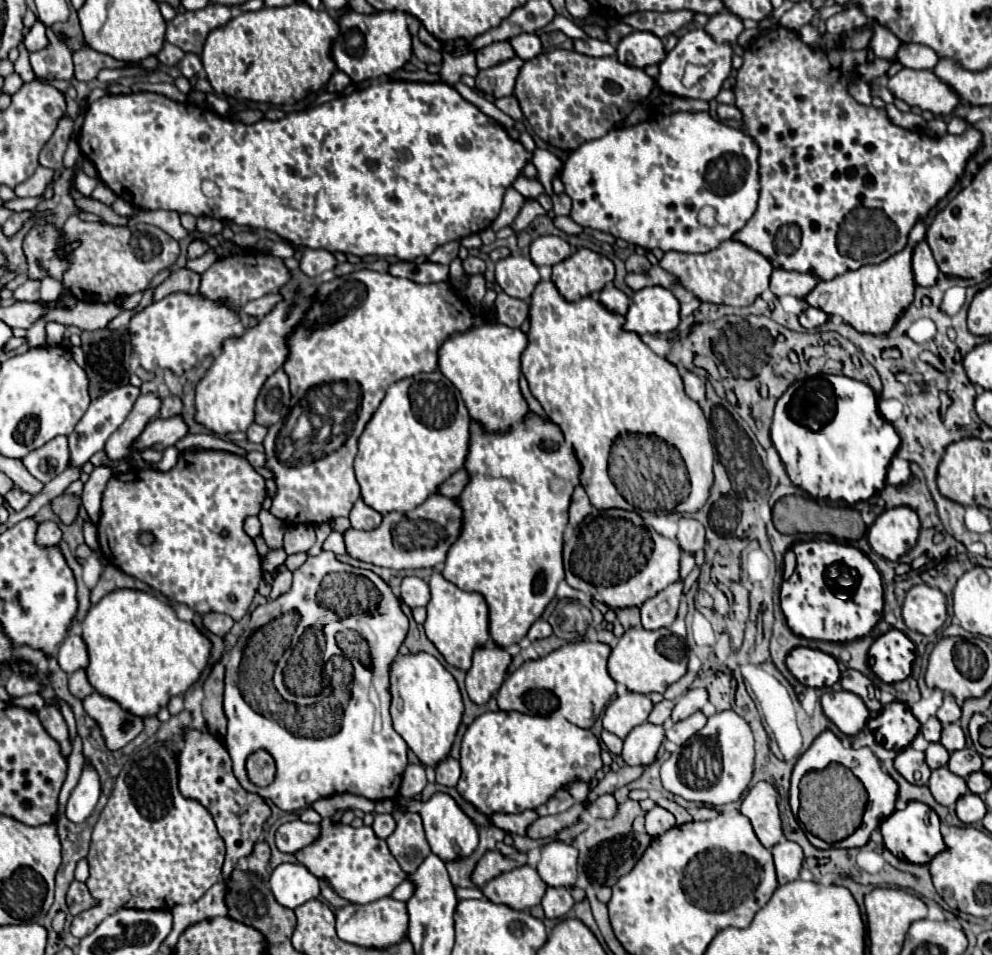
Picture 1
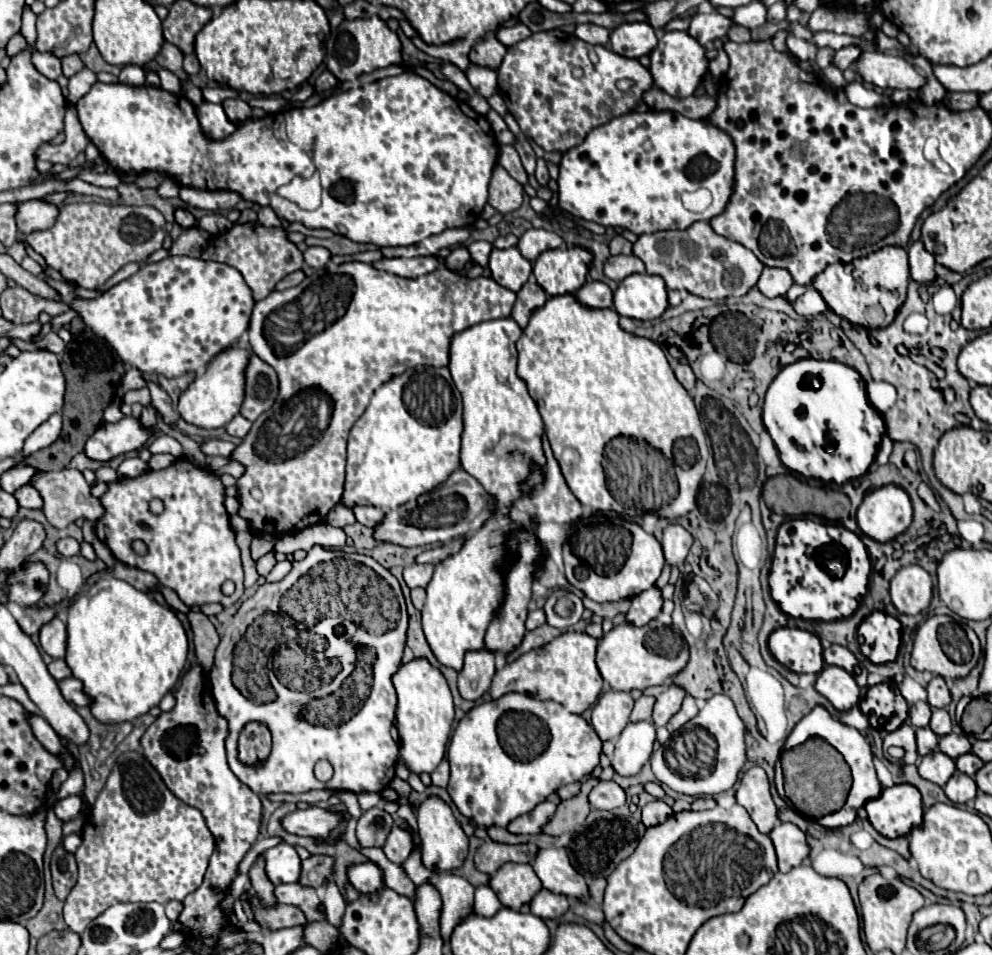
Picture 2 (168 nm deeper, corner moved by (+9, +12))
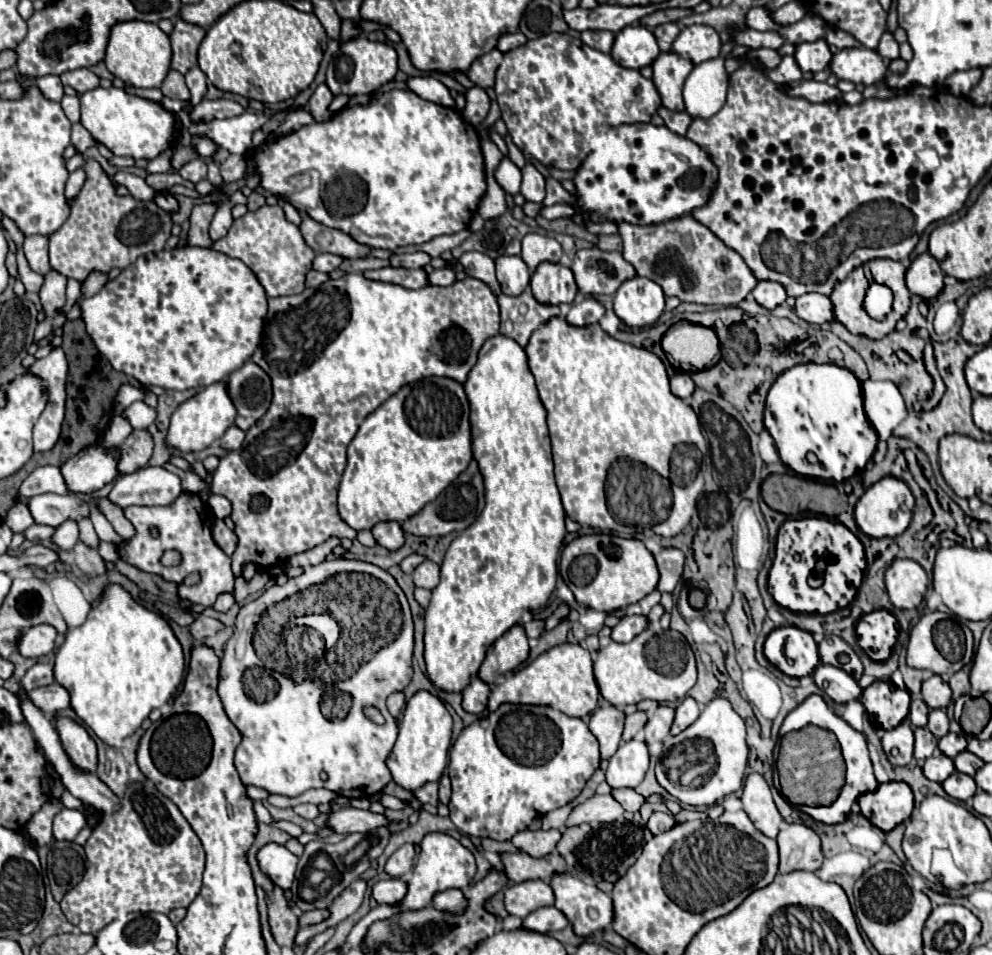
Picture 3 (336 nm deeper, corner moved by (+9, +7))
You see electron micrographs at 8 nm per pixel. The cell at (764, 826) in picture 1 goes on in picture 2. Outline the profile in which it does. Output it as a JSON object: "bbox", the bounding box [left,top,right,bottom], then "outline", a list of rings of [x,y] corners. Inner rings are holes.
{"bbox":[736,766,778,834],"outline":[[[752,766],[740,780],[736,790],[736,800],[746,808],[754,824],[762,834],[768,834],[778,822],[776,806],[770,796],[770,782],[760,766]]]}

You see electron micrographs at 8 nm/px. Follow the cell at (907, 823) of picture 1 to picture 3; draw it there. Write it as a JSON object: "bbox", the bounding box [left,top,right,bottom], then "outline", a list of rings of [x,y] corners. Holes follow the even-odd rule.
{"bbox":[858,781,914,831],"outline":[[[902,781],[880,783],[874,791],[858,797],[862,815],[882,831],[892,831],[896,825],[904,823],[912,809],[914,797],[912,789]]]}

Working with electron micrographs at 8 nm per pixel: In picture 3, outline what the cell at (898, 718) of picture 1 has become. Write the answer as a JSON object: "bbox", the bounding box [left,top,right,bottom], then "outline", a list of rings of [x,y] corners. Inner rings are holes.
{"bbox":[862,681,910,729],"outline":[[[874,681],[870,687],[862,691],[862,703],[870,715],[870,721],[880,729],[894,729],[908,717],[910,693],[906,689],[898,689],[892,681]]]}

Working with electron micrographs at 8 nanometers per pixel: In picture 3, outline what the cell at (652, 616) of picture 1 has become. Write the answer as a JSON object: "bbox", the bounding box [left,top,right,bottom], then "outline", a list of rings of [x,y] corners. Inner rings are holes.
{"bbox":[612,615,648,643],"outline":[[[632,615],[632,617],[622,617],[620,623],[612,629],[612,639],[616,643],[628,643],[632,641],[638,633],[642,633],[648,625],[648,619],[644,615]]]}

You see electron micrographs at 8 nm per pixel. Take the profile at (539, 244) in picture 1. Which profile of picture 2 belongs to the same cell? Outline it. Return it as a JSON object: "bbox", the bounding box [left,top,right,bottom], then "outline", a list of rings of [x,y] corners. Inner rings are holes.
{"bbox":[518,228,564,262],"outline":[[[530,228],[526,230],[520,240],[518,240],[518,250],[520,254],[534,262],[544,250],[550,250],[550,248],[560,248],[564,244],[564,240],[554,234],[554,232],[548,232],[548,230],[538,230],[538,228]]]}

